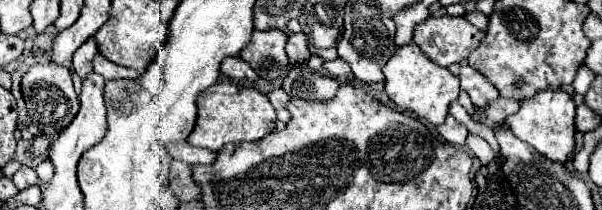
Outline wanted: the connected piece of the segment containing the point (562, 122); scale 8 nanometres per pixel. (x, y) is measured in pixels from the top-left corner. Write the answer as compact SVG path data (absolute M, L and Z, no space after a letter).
M558 89L558 91L542 91L532 99L520 101L520 111L516 115L510 115L510 119L506 119L506 123L510 125L512 133L518 139L530 143L542 155L546 155L548 159L566 163L574 151L574 145L576 145L574 115L576 115L576 103L574 103L572 95Z

